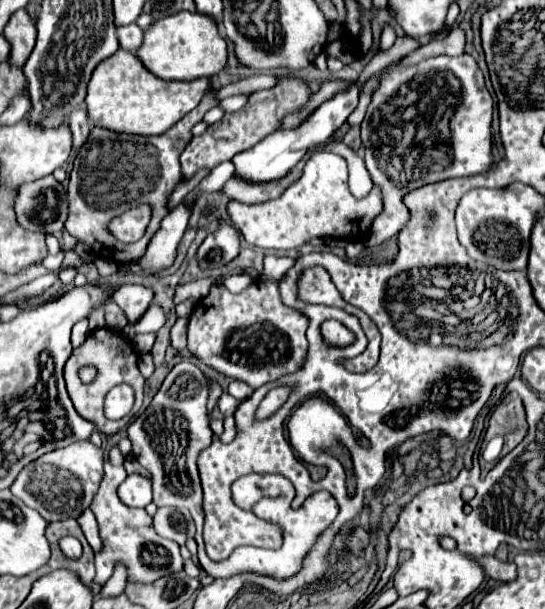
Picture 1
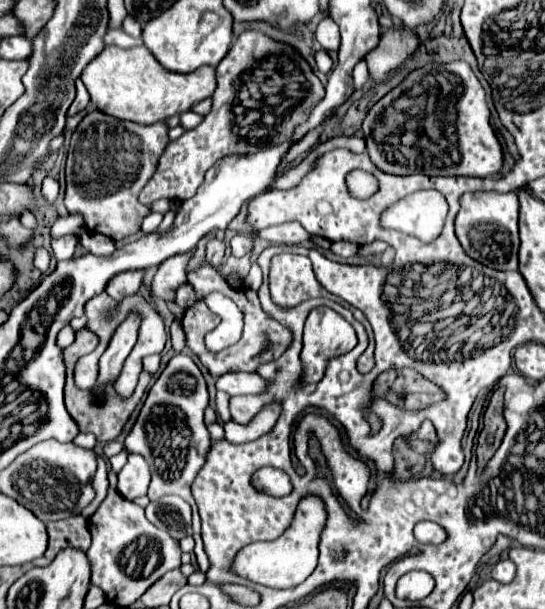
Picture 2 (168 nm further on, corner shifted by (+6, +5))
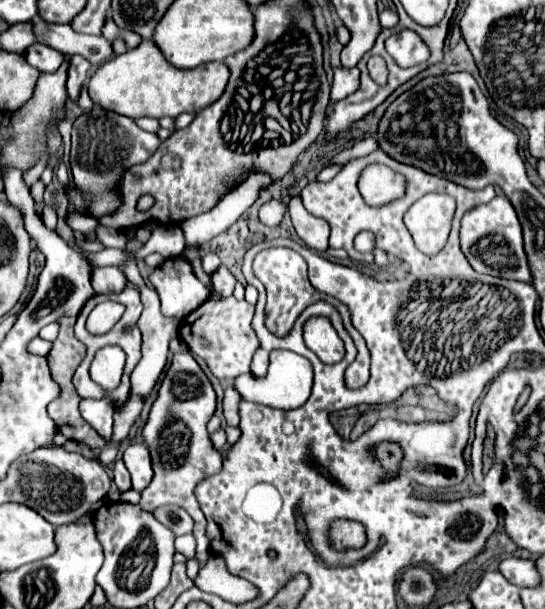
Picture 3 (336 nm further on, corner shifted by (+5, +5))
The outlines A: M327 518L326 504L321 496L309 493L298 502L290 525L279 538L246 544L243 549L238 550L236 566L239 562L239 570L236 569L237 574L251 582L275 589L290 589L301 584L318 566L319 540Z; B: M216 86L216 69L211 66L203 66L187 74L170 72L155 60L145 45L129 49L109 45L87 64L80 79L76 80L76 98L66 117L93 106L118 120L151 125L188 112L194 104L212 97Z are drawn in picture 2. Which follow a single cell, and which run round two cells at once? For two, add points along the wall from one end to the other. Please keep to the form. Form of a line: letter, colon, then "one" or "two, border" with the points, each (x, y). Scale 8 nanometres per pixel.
A: one
B: two, border (80, 79), (89, 96), (91, 105)

